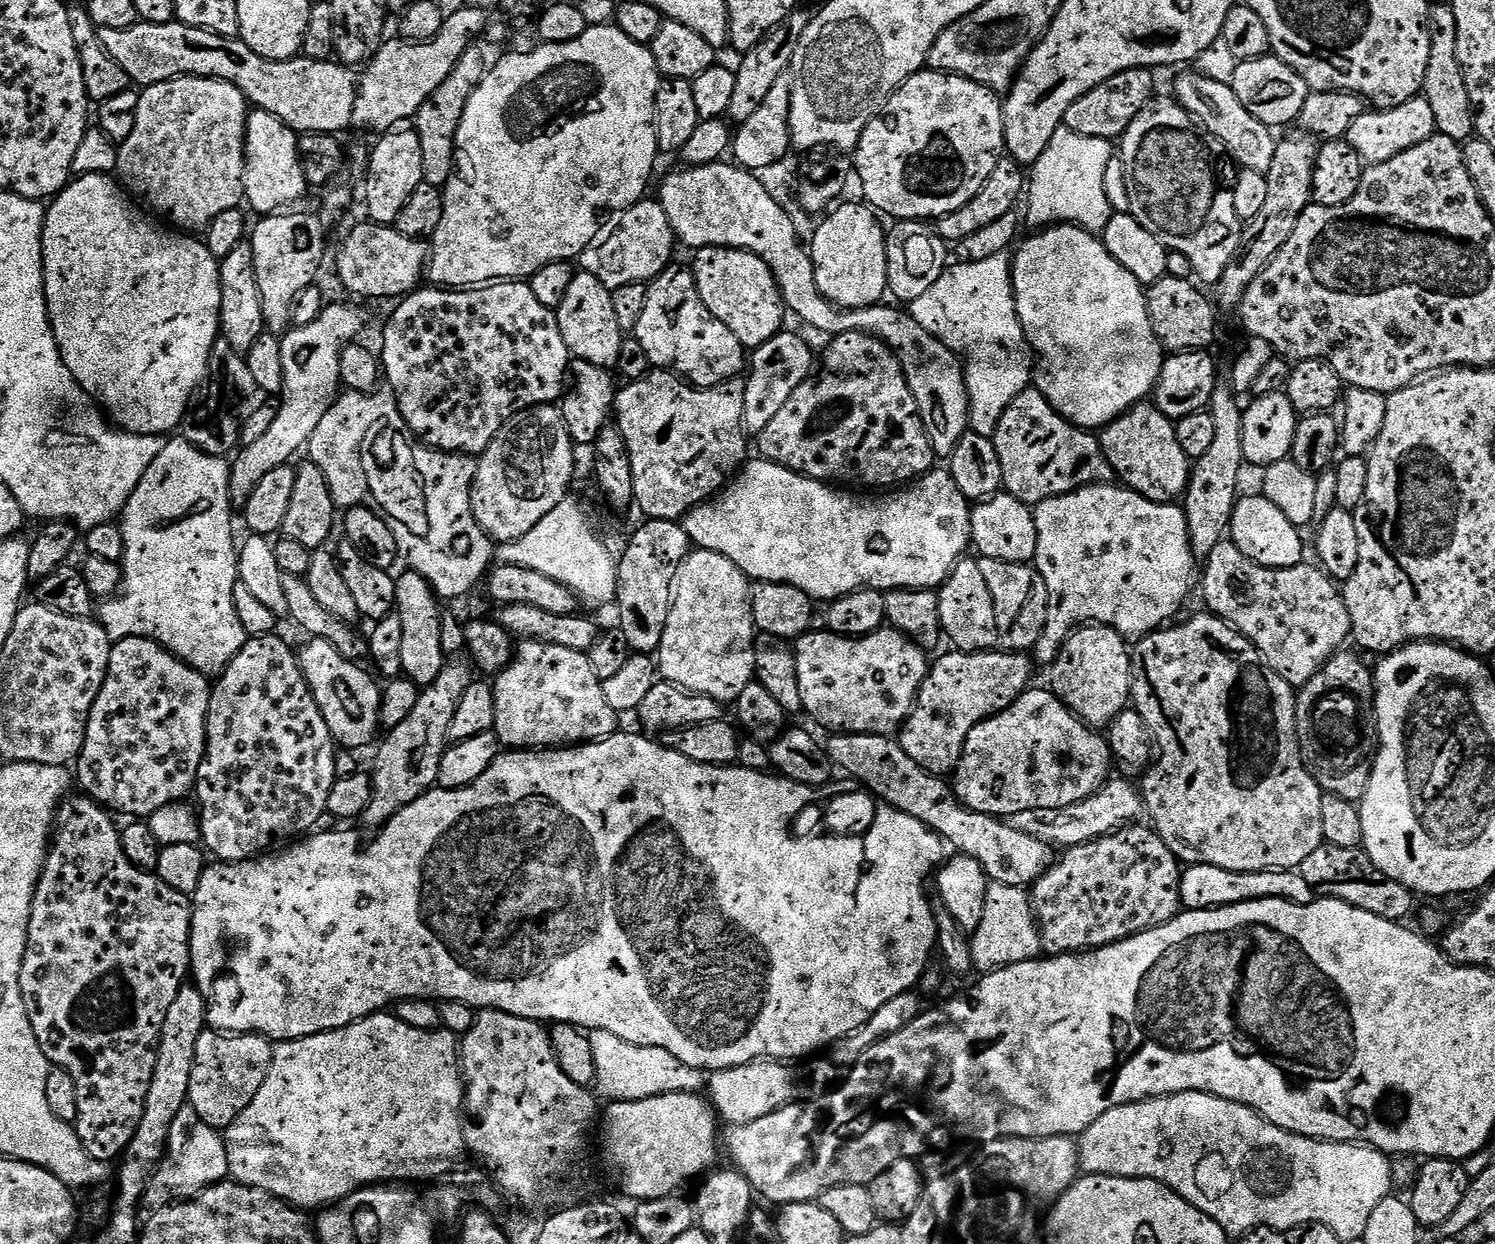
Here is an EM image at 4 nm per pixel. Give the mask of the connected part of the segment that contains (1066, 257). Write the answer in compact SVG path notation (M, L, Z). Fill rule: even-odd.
M1071 224L1049 226L1037 231L1024 245L1021 243L1015 249L1012 261L1012 285L1016 295L1016 313L1022 322L1024 336L1028 339L1028 346L1032 349L1035 359L1038 361L1038 368L1044 373L1037 375L1034 380L1035 387L1054 406L1059 416L1065 416L1071 424L1085 430L1100 430L1104 425L1114 422L1136 404L1147 401L1156 391L1156 385L1160 383L1160 375L1164 369L1166 349L1158 342L1154 330L1150 326L1150 314L1148 313L1148 298L1145 289L1136 281L1130 270L1122 270L1114 258L1110 258L1108 251L1104 249L1103 239L1097 238L1093 233L1086 232Z

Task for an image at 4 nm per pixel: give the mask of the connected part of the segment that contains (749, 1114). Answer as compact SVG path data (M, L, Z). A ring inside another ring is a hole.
M771 1058L743 1064L737 1068L727 1068L707 1077L706 1092L719 1119L723 1123L725 1120L725 1125L749 1124L766 1114L778 1111L785 1104L801 1099L800 1084L796 1081L796 1072L792 1068L795 1067L785 1066Z

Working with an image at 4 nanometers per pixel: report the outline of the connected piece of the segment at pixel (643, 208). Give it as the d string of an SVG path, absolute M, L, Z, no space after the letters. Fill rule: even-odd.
M645 198L626 210L611 213L601 223L590 246L578 257L578 264L583 271L594 274L598 282L614 289L630 282L651 282L661 276L673 263L675 248L678 248L676 231L670 226L670 218L666 218L666 210L662 210L659 199Z

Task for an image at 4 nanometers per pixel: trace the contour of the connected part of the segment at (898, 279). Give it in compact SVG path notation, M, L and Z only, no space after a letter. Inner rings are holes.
M900 218L893 224L896 225L893 228L889 227L884 237L888 292L896 300L911 302L922 298L922 294L926 294L926 290L930 290L930 286L938 282L949 263L950 248L936 233L935 227L923 219Z

